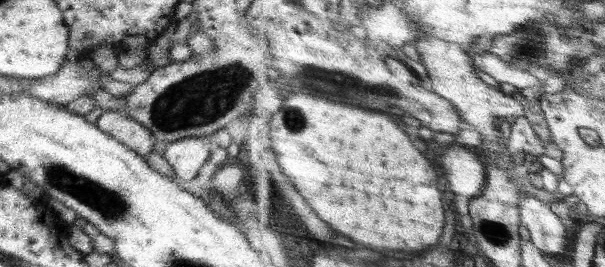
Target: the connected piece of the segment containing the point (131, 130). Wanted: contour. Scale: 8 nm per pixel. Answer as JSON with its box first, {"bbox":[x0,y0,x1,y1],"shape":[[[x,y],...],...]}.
{"bbox":[95,110,156,158],"shape":[[[105,110],[95,124],[100,131],[127,145],[128,149],[135,151],[140,157],[145,158],[155,149],[156,140],[152,133],[144,125],[122,115],[118,110]]]}

